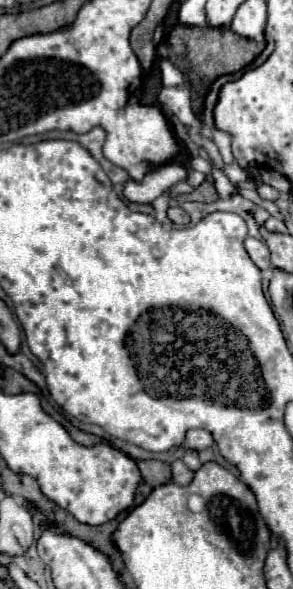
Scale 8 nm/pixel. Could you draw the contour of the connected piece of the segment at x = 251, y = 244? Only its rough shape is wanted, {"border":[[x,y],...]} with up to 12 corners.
{"border":[[246,237],[250,259],[258,269],[268,269],[270,251],[264,241]]}

